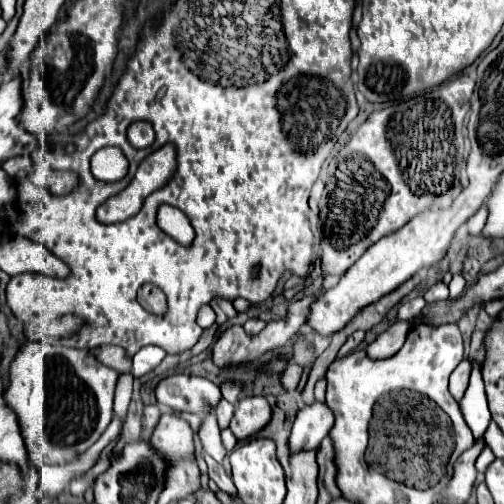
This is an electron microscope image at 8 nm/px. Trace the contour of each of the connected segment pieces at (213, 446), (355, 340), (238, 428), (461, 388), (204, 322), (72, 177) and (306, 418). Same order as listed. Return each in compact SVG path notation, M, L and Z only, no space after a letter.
M210 413L210 417L204 417L202 419L202 429L198 433L200 441L202 441L202 449L204 453L208 453L212 459L216 459L218 463L222 463L222 459L226 457L226 449L222 445L222 439L220 439L220 429L218 429L218 423L216 423L216 415Z
M356 331L356 333L352 333L352 335L348 337L348 341L344 343L344 347L340 347L338 357L344 357L344 355L348 355L350 351L354 351L354 349L362 343L362 339L364 339L364 331Z
M242 397L236 405L230 431L242 441L264 429L270 419L272 411L266 397Z
M464 359L464 361L452 371L452 375L450 375L450 393L452 393L452 397L454 397L456 401L462 399L462 395L464 395L464 391L466 391L466 387L468 387L470 369L472 369L470 361Z
M204 305L204 307L200 309L198 317L196 317L196 323L198 323L202 329L208 329L208 327L214 325L214 319L216 319L216 315L214 315L212 307L210 307L210 305Z
M51 171L48 187L54 195L64 195L71 192L79 183L76 173L68 171Z
M314 401L312 405L300 407L290 435L290 451L318 449L320 441L330 433L332 425L334 413L326 403Z

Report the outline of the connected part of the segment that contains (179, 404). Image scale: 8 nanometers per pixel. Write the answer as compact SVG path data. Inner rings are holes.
M174 375L158 383L156 397L158 403L170 407L176 413L194 413L202 417L216 409L222 393L218 385L204 377Z

